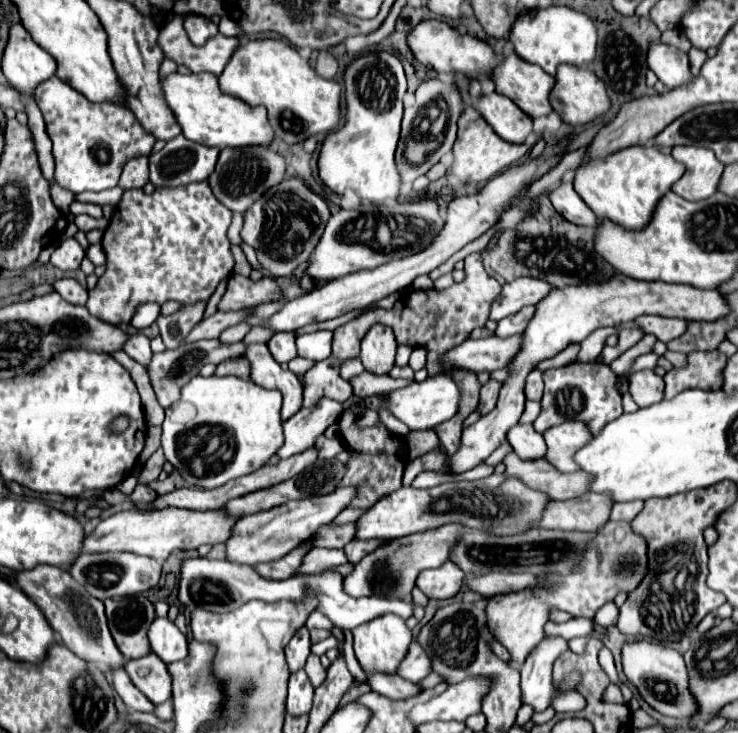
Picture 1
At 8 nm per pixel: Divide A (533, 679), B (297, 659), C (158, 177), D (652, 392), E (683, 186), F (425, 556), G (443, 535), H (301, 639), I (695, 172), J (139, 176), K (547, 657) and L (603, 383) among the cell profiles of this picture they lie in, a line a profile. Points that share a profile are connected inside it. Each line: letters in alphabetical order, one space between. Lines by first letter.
A K
B H
C
D
E I
F G
J
L

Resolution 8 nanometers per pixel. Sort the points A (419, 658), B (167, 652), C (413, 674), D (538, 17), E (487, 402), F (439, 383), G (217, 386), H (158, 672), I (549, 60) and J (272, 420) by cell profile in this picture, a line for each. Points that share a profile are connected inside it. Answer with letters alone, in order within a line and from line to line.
A C
B
D I
E
F
G J
H

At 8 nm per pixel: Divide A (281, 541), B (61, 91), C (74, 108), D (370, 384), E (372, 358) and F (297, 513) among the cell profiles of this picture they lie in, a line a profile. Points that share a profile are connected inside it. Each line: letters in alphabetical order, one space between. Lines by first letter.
A F
B C
D
E

